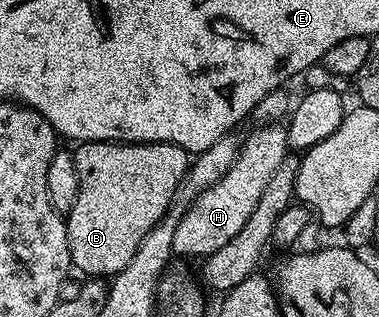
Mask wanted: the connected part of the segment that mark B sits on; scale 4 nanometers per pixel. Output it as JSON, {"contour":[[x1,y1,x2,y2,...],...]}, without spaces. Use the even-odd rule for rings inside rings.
{"contour":[[82,142,75,147,74,164,78,168,78,180,80,181,78,200,74,200,74,208,66,215,72,265,77,271,80,269,84,276,114,276,119,270,126,268,126,264,130,264,130,256,134,256,134,252,138,252,138,244,142,244,146,232,150,232,150,228,154,228,162,220,164,213,175,202,176,190,180,187,180,181,184,179,184,173,187,172,190,165,190,155,187,150,169,142,137,142,135,144]]}

